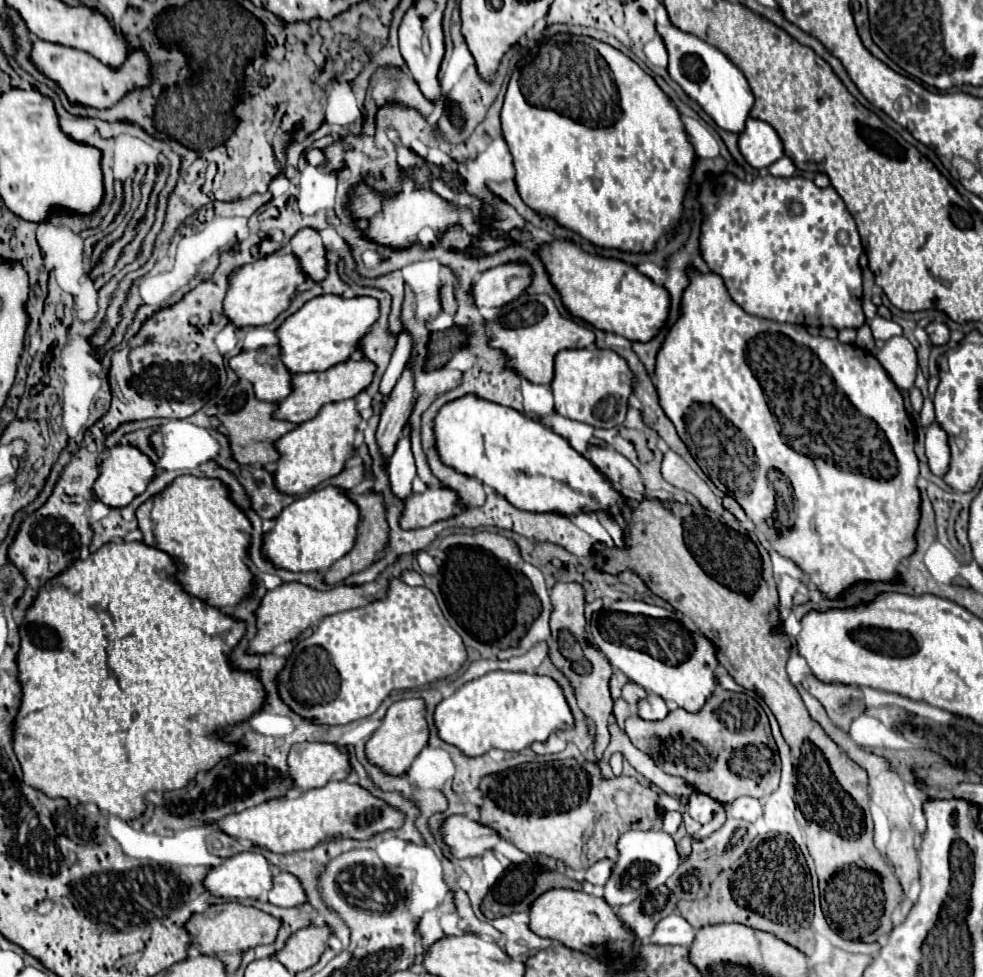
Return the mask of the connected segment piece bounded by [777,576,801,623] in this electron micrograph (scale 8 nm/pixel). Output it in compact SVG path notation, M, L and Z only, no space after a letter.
M781 577L777 587L779 596L779 613L782 622L788 618L792 612L793 595L796 593L801 583L791 577Z

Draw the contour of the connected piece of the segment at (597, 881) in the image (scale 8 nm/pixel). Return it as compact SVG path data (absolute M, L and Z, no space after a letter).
M602 859L598 863L594 863L592 867L588 867L586 875L584 875L584 881L592 883L592 885L604 885L612 873L612 867L614 867L614 861L610 859Z

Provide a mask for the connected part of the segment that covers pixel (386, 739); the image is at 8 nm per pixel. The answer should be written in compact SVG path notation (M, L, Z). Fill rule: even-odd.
M402 699L390 705L390 709L382 719L382 725L368 739L364 751L366 751L366 759L372 765L376 765L382 773L396 777L410 767L410 763L426 747L426 743L428 743L428 723L424 719L422 699Z

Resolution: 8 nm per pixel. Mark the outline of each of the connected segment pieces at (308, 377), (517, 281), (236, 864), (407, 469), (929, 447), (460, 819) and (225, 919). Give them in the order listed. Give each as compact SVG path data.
M366 359L360 361L344 361L338 363L336 367L330 367L328 371L322 373L300 373L292 377L292 391L286 399L276 403L276 411L272 413L274 419L282 419L282 421L290 421L290 423L304 423L308 419L312 419L320 407L324 407L326 403L338 403L338 401L346 401L356 397L362 389L366 389L372 381L376 365L372 365Z
M506 263L484 271L472 285L470 295L478 309L500 307L514 301L530 285L528 265Z
M238 853L234 857L224 859L222 865L212 867L208 875L204 877L204 887L214 897L224 899L264 899L266 893L272 889L272 875L270 875L270 863L260 853Z
M404 427L402 439L396 445L396 451L388 463L388 479L390 479L390 491L398 499L406 499L412 493L412 481L416 477L416 465L414 455L410 451L410 429Z
M936 421L926 427L926 457L928 457L930 471L936 477L944 477L950 467L948 435Z
M464 815L446 817L440 825L440 831L444 845L458 859L480 857L484 851L490 851L500 841L500 835L496 831Z
M222 903L210 905L204 913L192 915L184 929L190 935L190 945L196 947L202 955L218 955L226 951L246 951L256 945L266 945L276 939L280 921L260 909L244 907L240 903Z

